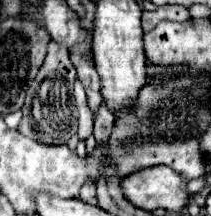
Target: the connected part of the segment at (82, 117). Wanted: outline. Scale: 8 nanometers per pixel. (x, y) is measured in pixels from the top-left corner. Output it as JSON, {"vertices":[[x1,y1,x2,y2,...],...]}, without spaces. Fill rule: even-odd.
{"vertices":[[79,79,75,83,75,99,77,99,77,109,79,109,79,141,87,141,87,137,93,135,93,115,87,107,85,89]]}

